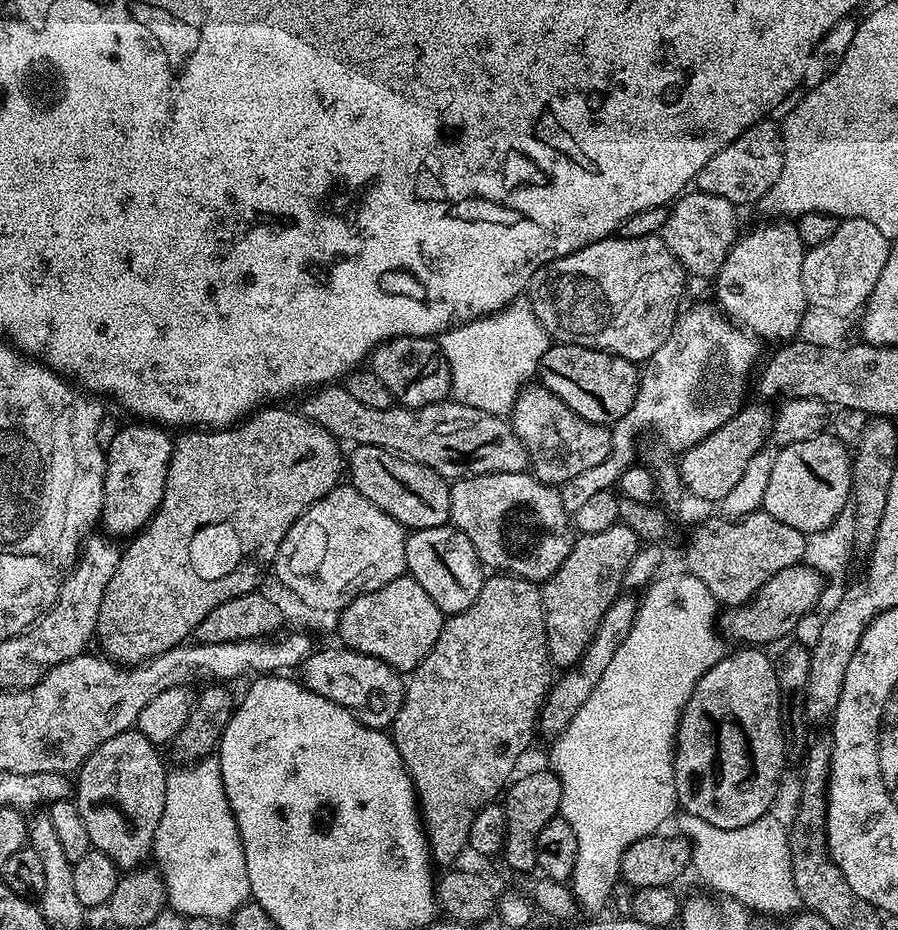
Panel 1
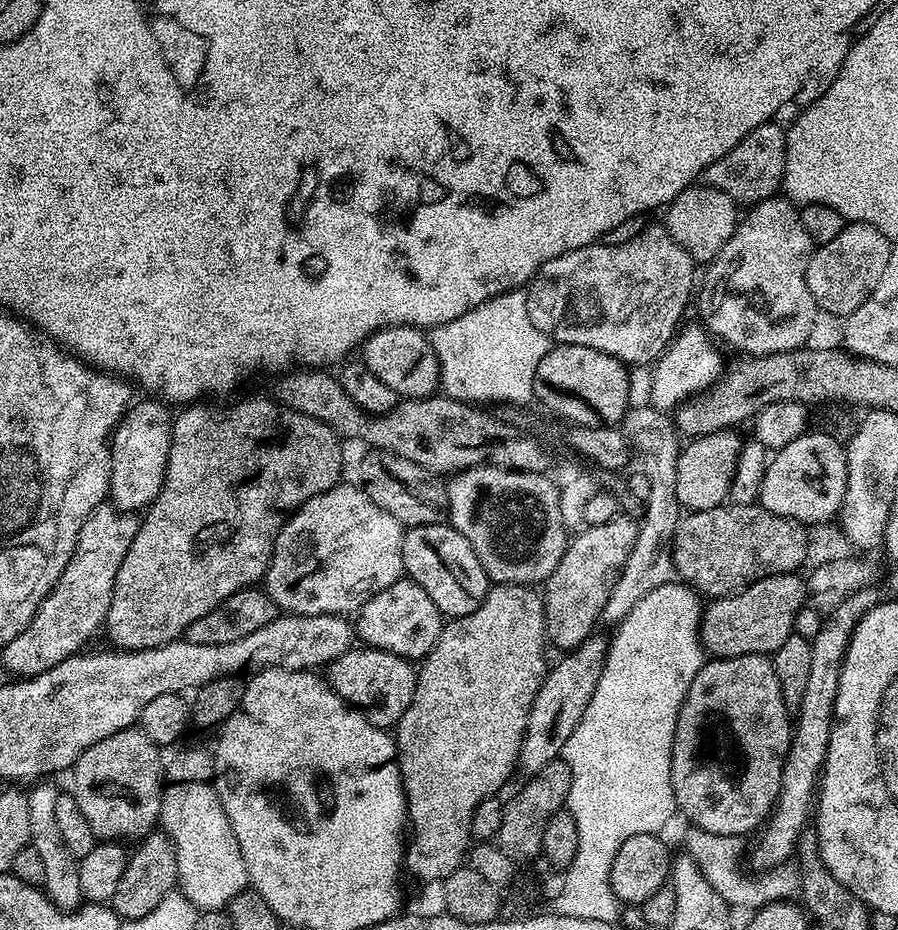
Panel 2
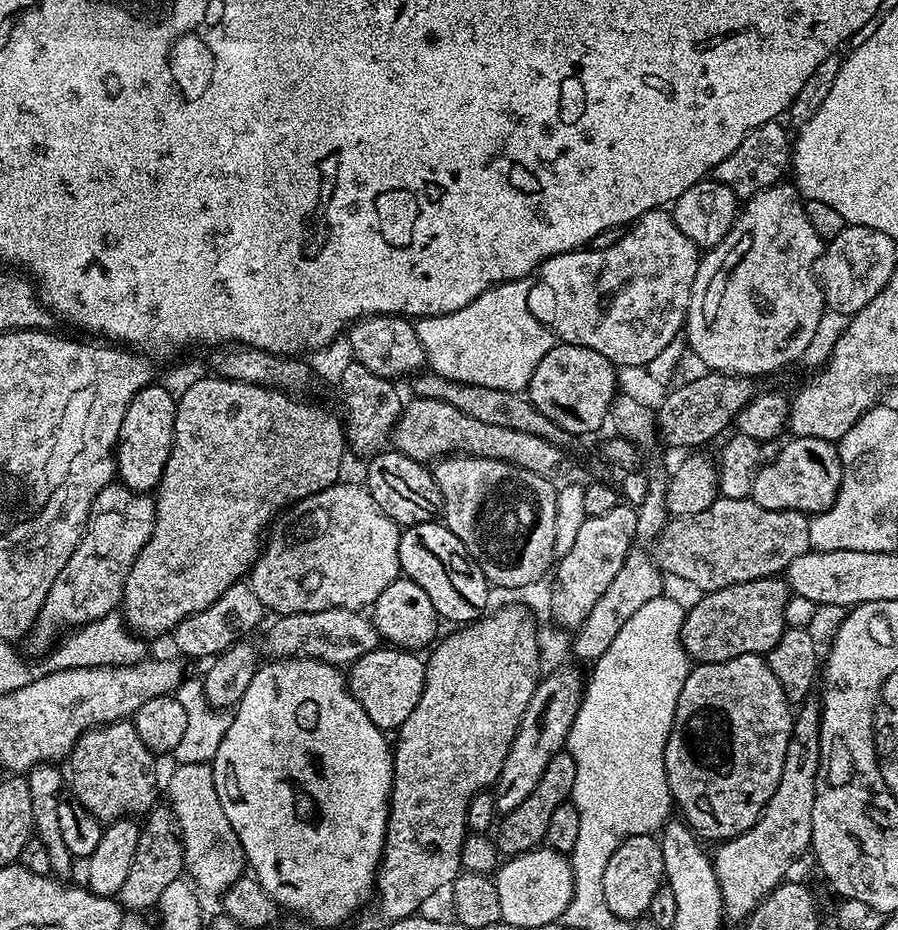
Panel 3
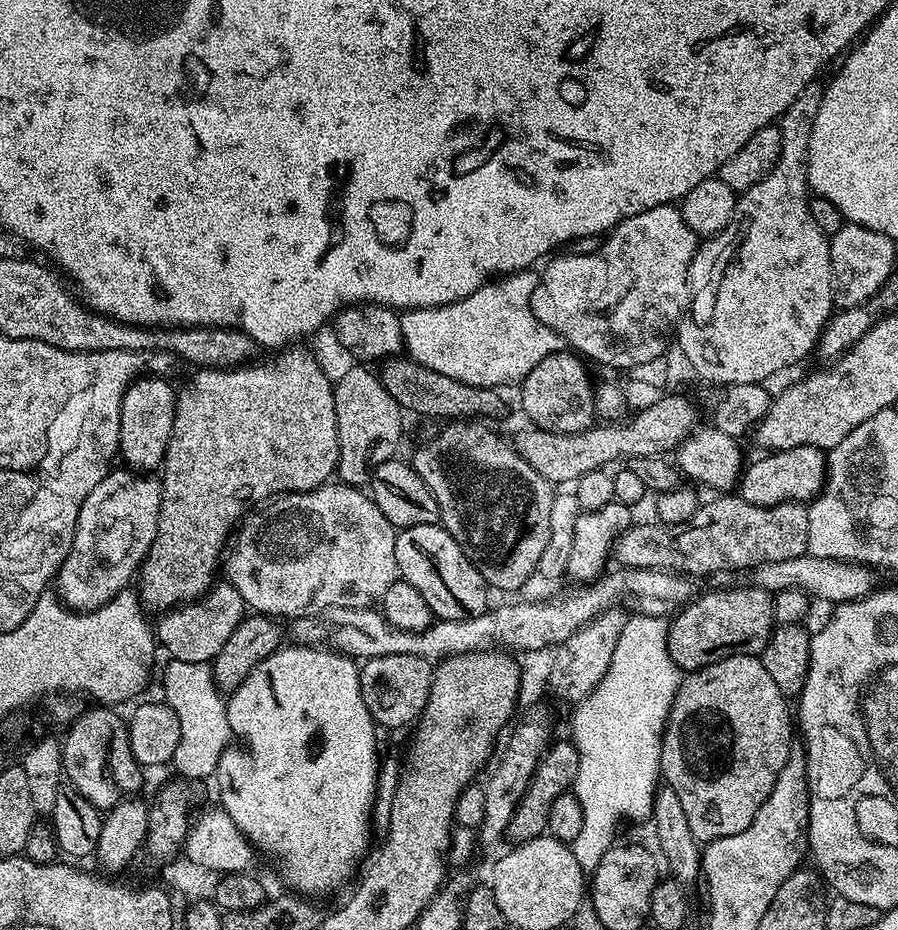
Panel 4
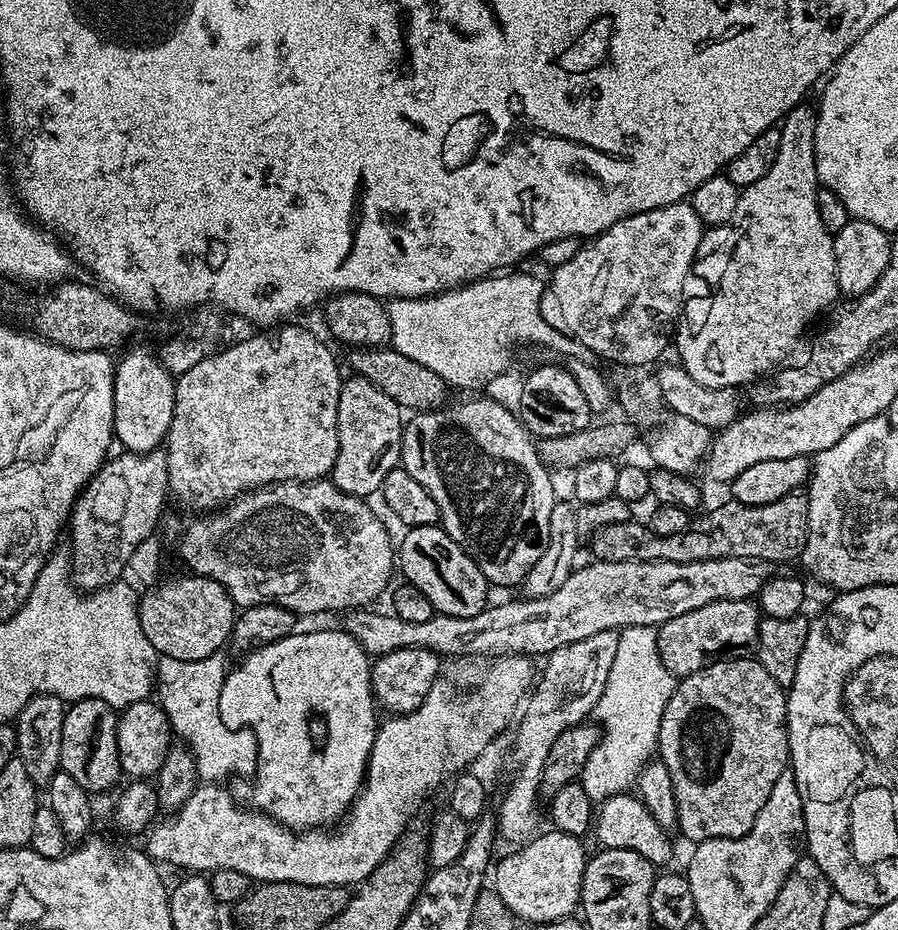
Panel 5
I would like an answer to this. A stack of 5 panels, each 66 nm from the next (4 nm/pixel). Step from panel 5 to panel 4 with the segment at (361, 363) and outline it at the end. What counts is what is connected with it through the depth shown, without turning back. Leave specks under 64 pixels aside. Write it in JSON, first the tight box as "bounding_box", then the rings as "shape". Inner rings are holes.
{"bounding_box":[378,356,506,420],"shape":[[[409,356],[388,357],[381,363],[378,375],[390,396],[398,402],[401,409],[409,413],[412,411],[422,416],[442,418],[441,420],[491,420],[490,418],[500,417],[506,410],[499,389],[470,386],[458,378],[447,377],[446,374],[422,366]]]}

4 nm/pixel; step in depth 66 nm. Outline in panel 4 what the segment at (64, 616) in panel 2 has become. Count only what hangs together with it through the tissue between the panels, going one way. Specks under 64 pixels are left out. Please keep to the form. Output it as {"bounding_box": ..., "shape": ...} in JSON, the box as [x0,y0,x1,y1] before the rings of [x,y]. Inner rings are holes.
{"bounding_box":[54,466,161,612],"shape":[[[124,466],[113,467],[106,478],[102,478],[102,482],[98,482],[98,486],[94,486],[94,490],[86,494],[86,502],[82,502],[82,510],[78,510],[70,554],[66,562],[62,562],[54,581],[55,591],[67,608],[74,612],[96,610],[113,600],[119,592],[125,591],[131,585],[128,584],[131,580],[133,583],[144,562],[144,555],[150,550],[156,537],[161,502],[160,482],[155,475],[141,474]]]}

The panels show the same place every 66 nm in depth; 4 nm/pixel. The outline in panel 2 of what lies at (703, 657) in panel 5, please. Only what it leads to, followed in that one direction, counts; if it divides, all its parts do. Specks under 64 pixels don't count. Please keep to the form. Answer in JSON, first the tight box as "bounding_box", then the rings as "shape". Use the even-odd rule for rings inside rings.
{"bounding_box":[700,572,810,657],"shape":[[[783,572],[755,580],[738,592],[707,601],[700,613],[700,645],[709,657],[768,656],[793,636],[794,618],[810,596],[803,575]]]}

